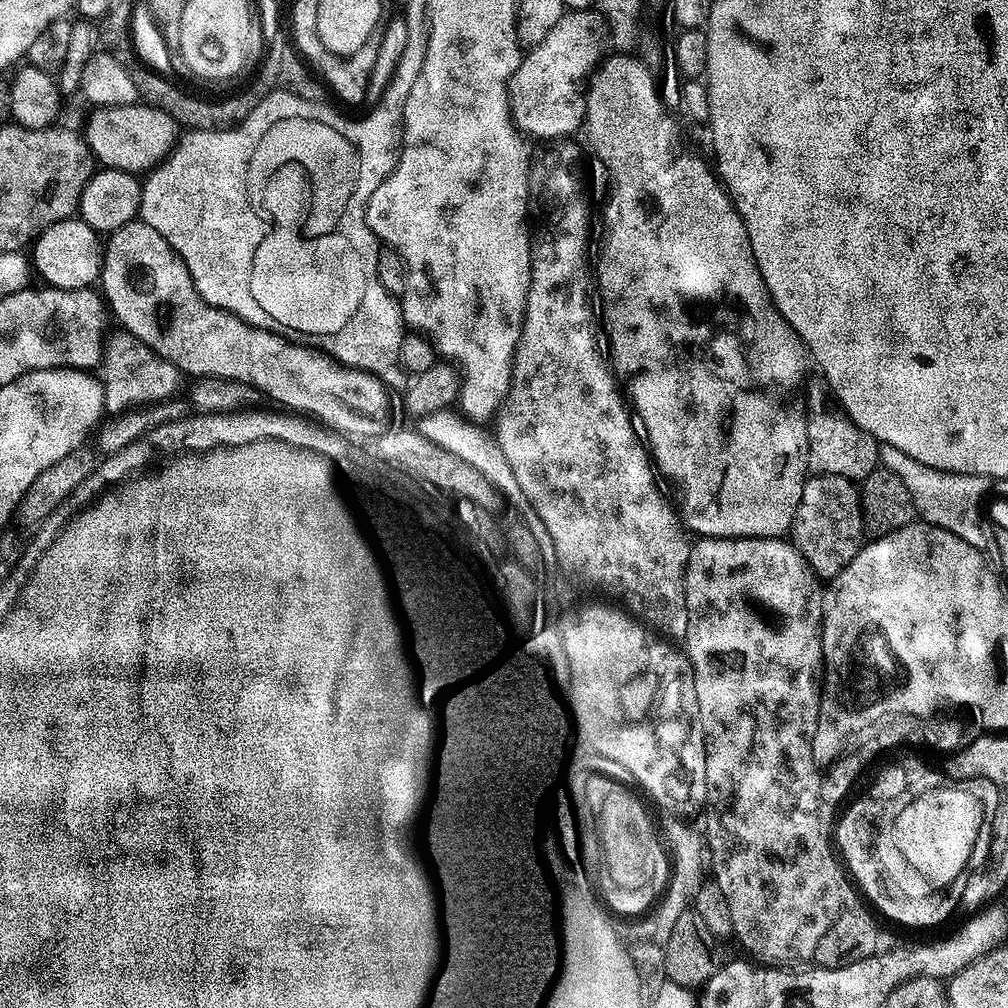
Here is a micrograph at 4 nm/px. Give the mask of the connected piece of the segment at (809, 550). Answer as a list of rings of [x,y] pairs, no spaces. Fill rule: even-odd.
[[[809,475],[802,486],[800,501],[792,513],[790,543],[813,573],[840,572],[856,555],[857,545],[848,544],[844,537],[844,519],[848,516],[848,488],[850,482],[841,476]]]

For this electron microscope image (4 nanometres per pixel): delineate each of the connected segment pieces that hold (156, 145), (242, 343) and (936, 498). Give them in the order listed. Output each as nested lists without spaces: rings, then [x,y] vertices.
[[[143,102],[117,108],[96,108],[93,113],[88,125],[82,128],[82,135],[93,157],[103,167],[117,168],[133,174],[147,174],[163,160],[167,160],[168,153],[176,146],[176,120],[170,118],[170,114]]]
[[[134,219],[107,237],[104,269],[100,271],[98,284],[111,315],[113,312],[121,324],[119,327],[128,335],[140,339],[181,373],[189,372],[189,377],[236,379],[256,387],[268,400],[277,400],[280,404],[286,404],[287,409],[302,414],[322,416],[330,427],[341,428],[344,432],[356,432],[359,428],[364,432],[370,431],[376,424],[376,408],[382,407],[388,400],[389,389],[384,381],[371,372],[341,364],[311,343],[297,342],[272,328],[248,324],[224,308],[212,307],[210,302],[202,298],[202,294],[198,294],[184,259],[172,249],[166,238],[162,238],[162,234],[158,234],[158,230],[154,230],[154,226],[144,220]]]
[[[889,444],[879,445],[878,460],[887,471],[894,473],[900,479],[902,486],[908,491],[915,515],[923,523],[946,530],[962,538],[962,542],[967,544],[983,545],[984,536],[980,533],[980,516],[982,520],[980,499],[988,492],[989,477],[943,472],[910,458],[910,454],[902,454],[902,450]]]

